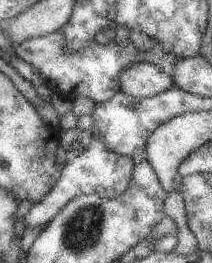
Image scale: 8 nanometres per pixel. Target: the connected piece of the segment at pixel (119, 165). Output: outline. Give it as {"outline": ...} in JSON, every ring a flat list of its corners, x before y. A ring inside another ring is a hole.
{"outline":[[93,135,88,148,78,156,72,156,63,165,60,177,52,186,52,189,35,203,30,211,26,213,24,219,25,227,45,227,45,225,70,201,80,194,97,193,104,198,113,198,120,195,131,181,131,175,135,168,137,159,120,155,109,150,104,142]]}

